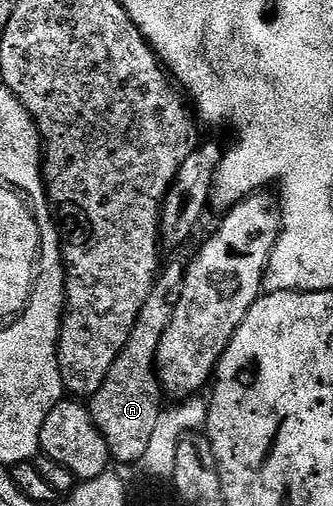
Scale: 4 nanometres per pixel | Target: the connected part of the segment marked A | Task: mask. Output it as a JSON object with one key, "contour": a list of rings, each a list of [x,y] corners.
{"contour":[[[173,261],[160,270],[153,282],[153,289],[147,295],[147,303],[143,303],[143,311],[139,311],[139,319],[135,319],[135,327],[115,363],[111,363],[111,371],[107,371],[107,379],[103,379],[103,387],[88,402],[89,414],[93,416],[95,427],[103,435],[109,448],[110,458],[121,465],[136,466],[146,454],[155,425],[163,412],[161,397],[163,390],[157,377],[157,352],[159,343],[171,323],[171,315],[175,315],[175,307],[179,303],[179,295],[185,278],[186,262]]]}

